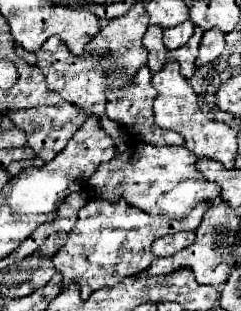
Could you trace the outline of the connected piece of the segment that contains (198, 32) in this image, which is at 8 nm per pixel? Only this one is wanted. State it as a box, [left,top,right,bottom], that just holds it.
[169,26,203,78]

